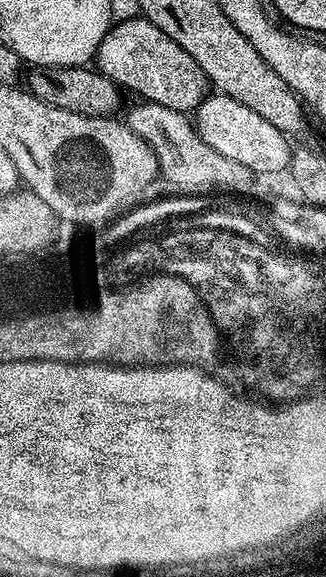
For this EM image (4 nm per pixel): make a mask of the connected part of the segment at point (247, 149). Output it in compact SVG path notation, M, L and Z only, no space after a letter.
M208 95L195 109L193 125L203 141L217 150L217 154L241 162L241 166L255 173L282 173L291 160L292 145L288 137L279 132L277 126L269 126L261 114L253 114L249 106L241 106L241 102L228 96Z

